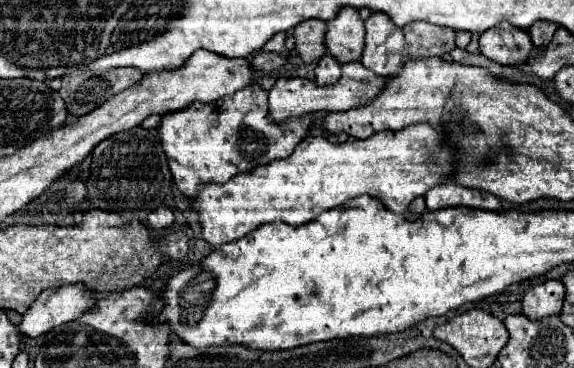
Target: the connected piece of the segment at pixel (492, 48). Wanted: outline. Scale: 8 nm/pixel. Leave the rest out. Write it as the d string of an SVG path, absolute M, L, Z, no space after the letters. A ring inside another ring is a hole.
M500 22L498 26L480 34L478 50L488 60L504 66L518 66L530 56L532 40L526 30L520 30L508 22Z

